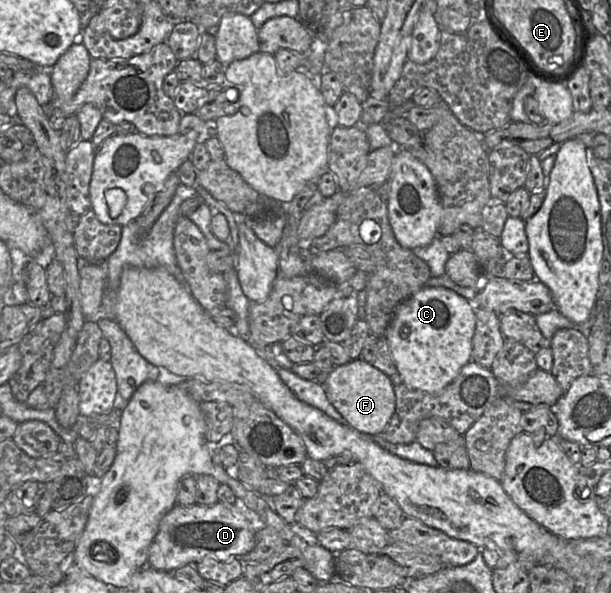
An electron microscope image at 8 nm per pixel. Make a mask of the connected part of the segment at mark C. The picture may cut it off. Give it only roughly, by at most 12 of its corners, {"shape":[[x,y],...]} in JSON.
{"shape":[[423,287],[385,337],[403,383],[436,393],[472,360],[473,303]]}

